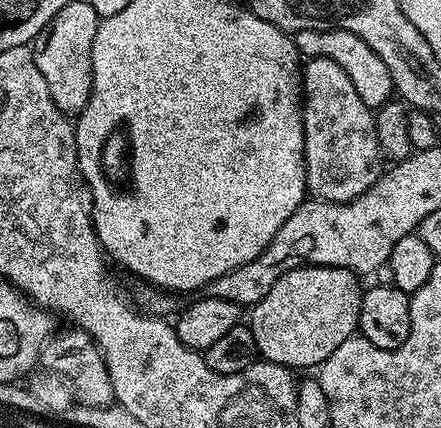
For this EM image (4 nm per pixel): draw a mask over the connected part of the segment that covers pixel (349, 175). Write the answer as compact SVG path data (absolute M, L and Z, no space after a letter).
M312 56L305 61L302 70L302 125L304 126L306 191L311 197L319 200L327 200L328 202L336 202L337 204L352 202L356 198L360 198L360 194L364 194L364 190L368 190L376 181L378 181L378 177L381 176L384 171L384 157L382 155L382 147L378 141L378 135L376 134L374 112L366 103L364 103L364 101L362 101L362 99L360 99L360 94L356 94L356 86L352 86L352 82L348 79L348 74L344 74L344 70L340 70L340 66L336 66L336 62L332 62L332 58Z

